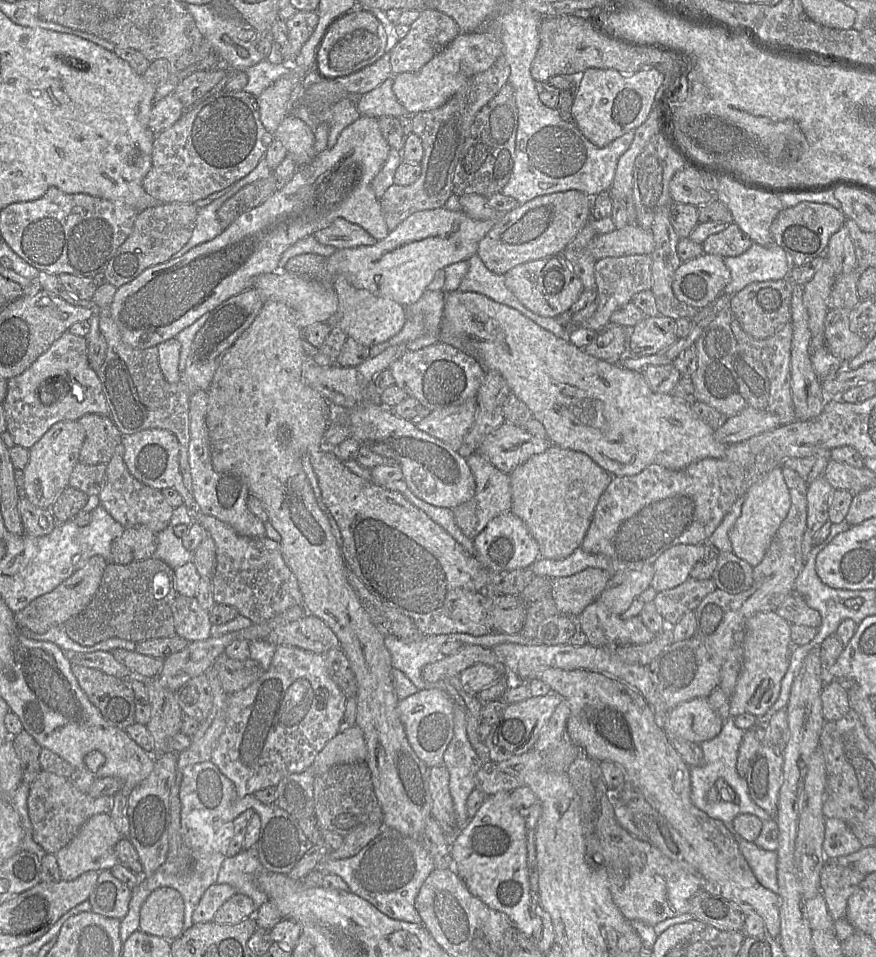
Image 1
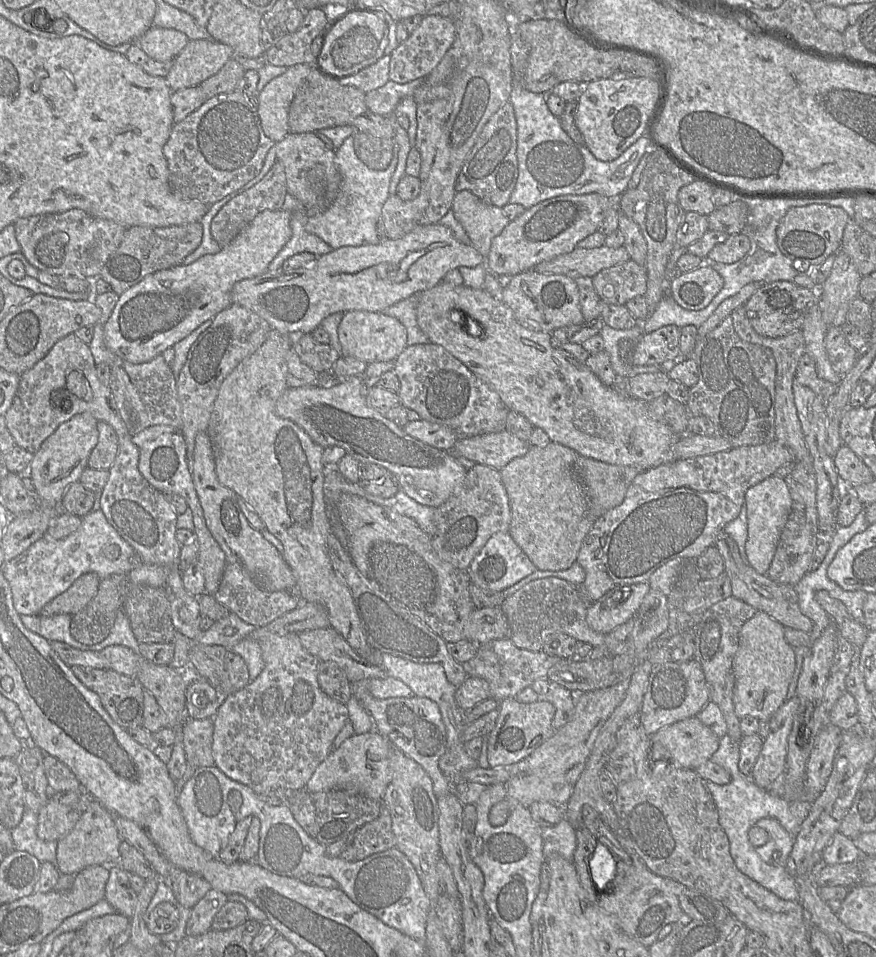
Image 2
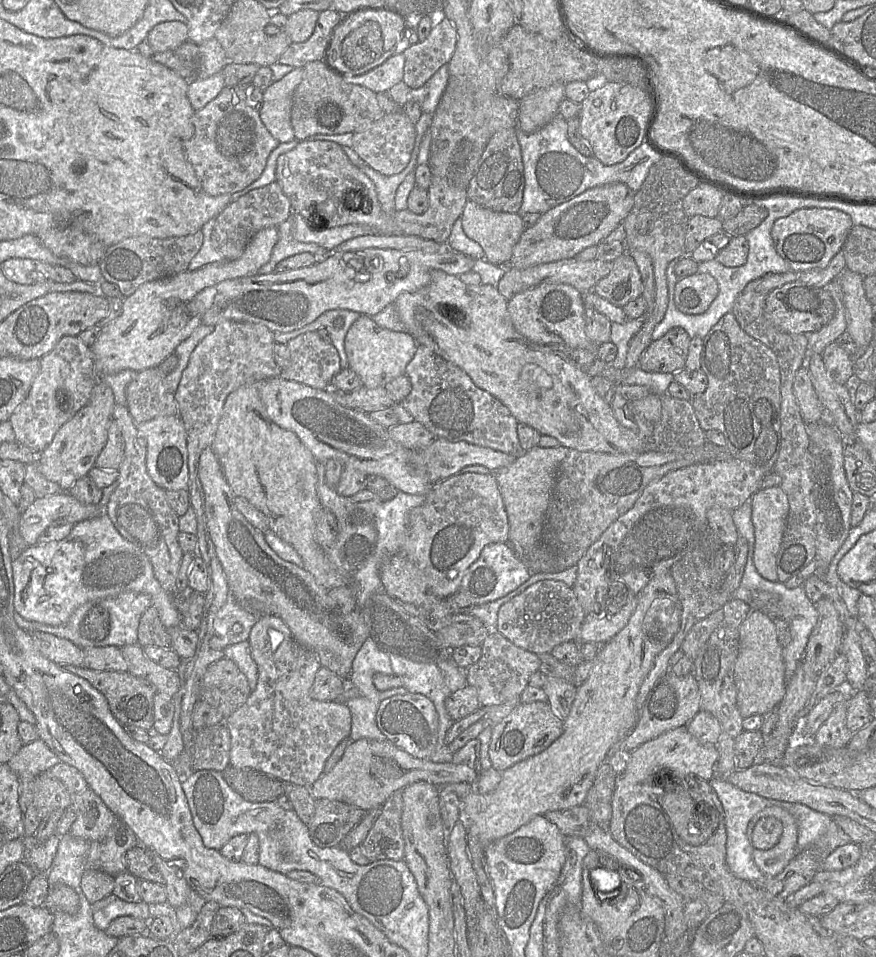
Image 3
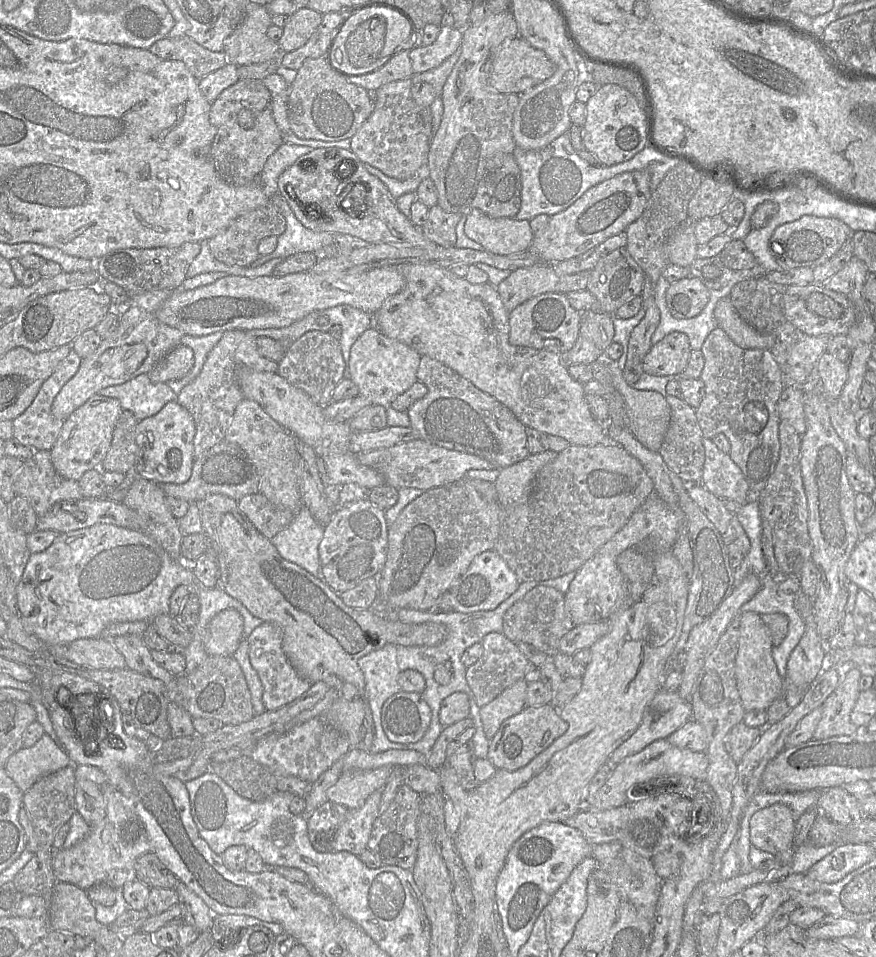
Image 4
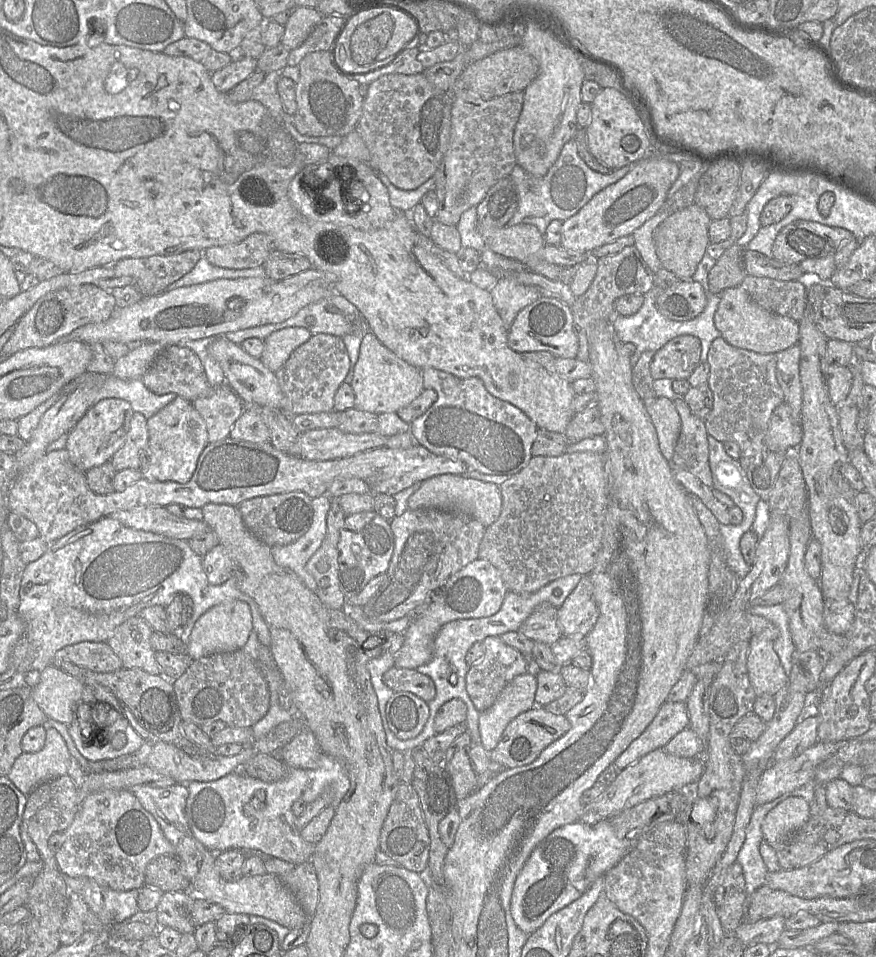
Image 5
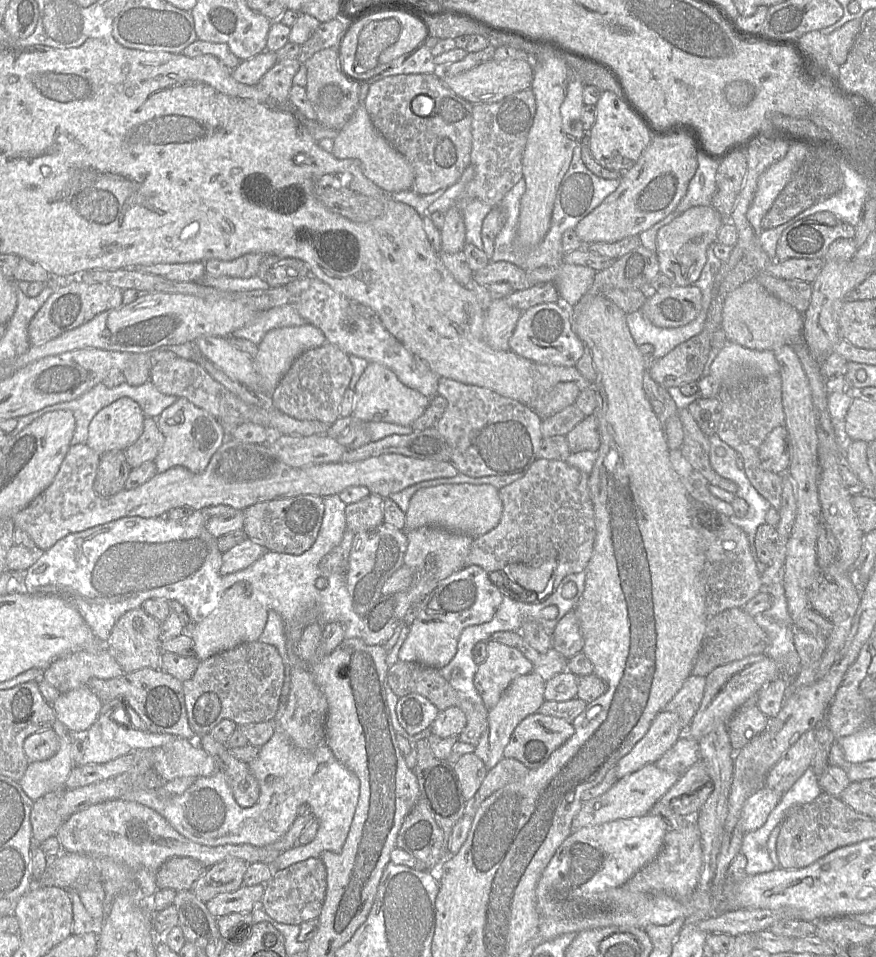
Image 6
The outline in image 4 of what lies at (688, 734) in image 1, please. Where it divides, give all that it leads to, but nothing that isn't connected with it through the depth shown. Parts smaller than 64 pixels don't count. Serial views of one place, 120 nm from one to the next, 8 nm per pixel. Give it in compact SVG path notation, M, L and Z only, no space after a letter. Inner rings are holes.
M668 739L657 740L642 751L626 757L617 764L610 778L596 795L595 801L590 803L587 809L589 811L603 811L629 805L637 797L651 793L661 781L671 776L686 776L695 780L706 780L708 765L706 752L694 752L679 748L670 743ZM637 789L647 790L647 792L631 795Z

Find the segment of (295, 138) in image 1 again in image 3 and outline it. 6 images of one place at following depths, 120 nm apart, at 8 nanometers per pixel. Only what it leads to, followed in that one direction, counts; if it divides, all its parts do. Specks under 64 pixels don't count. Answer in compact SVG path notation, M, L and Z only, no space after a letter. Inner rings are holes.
M310 139L300 141L294 149L278 157L276 181L280 184L283 193L288 197L293 210L303 216L313 229L318 230L355 224L370 227L378 234L400 234L393 215L384 212L382 209L373 181L357 166L352 164L347 154L344 152L343 147L336 142ZM358 182L361 182L366 189L366 208L359 204L359 195L354 192L354 188Z

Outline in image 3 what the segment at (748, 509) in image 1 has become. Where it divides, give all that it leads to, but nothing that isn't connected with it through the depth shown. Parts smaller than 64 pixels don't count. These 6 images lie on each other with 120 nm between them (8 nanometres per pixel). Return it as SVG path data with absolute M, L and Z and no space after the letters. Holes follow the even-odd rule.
M780 486L756 491L751 499L752 523L755 531L753 550L754 565L758 573L766 580L778 581L776 557L786 528L789 502Z

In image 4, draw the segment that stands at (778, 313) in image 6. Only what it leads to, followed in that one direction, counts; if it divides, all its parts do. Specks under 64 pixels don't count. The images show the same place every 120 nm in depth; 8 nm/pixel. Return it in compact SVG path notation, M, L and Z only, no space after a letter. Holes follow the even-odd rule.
M730 296L718 301L714 316L718 326L742 348L770 350L776 343L776 337L773 334L756 330L739 315Z

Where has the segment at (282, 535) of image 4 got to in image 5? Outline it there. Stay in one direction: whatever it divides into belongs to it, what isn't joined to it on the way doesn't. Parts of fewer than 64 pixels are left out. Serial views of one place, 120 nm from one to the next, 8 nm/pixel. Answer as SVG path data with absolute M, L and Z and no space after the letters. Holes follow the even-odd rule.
M329 495L312 498L313 517L308 531L293 543L271 547L275 563L292 570L314 593L317 591L317 583L308 572L306 565L326 536L327 513L330 504L331 497Z

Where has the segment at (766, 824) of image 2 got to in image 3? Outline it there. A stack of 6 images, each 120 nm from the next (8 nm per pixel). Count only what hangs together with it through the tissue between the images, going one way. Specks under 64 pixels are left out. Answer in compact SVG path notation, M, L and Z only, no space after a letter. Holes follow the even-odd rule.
M780 807L766 809L752 817L747 827L747 837L752 841L752 833L756 823L765 817L773 816L779 819L783 825L783 832L779 842L769 850L753 848L753 859L760 871L767 877L775 877L780 874L789 862L800 851L797 844L798 827L788 811Z

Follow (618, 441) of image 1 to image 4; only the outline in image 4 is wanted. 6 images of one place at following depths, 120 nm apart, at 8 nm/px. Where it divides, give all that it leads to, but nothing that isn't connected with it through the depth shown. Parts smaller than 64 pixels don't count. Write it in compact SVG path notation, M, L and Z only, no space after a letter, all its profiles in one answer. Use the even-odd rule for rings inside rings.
M386 259L376 263L399 266L397 269L405 278L405 286L373 313L375 326L385 336L410 346L421 356L429 356L448 366L510 409L525 427L562 437L571 445L609 445L605 426L598 423L589 410L584 385L570 376L567 366L561 361L561 352L555 348L534 349L509 343L509 313L496 287L490 283L471 284L448 268L426 262Z

